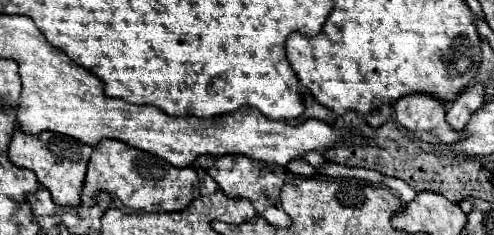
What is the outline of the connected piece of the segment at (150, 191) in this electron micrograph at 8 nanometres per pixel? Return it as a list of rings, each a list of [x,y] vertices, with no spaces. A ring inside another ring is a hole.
[[[104,139],[98,147],[94,147],[82,191],[82,205],[90,205],[90,199],[100,191],[116,197],[130,213],[182,211],[200,195],[198,175],[192,167],[172,167],[168,161],[116,139]]]

